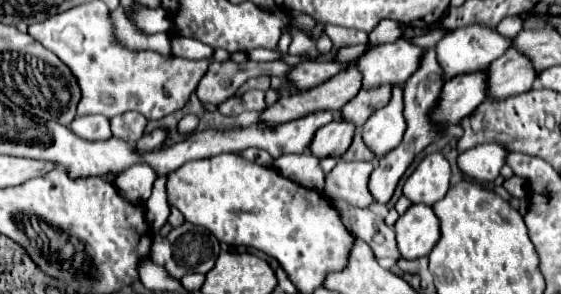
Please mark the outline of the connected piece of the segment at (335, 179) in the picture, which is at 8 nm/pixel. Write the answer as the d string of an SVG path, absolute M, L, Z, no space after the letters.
M339 159L333 171L325 175L323 193L331 197L331 201L345 201L355 207L369 207L373 203L373 197L367 189L371 171L373 163Z

